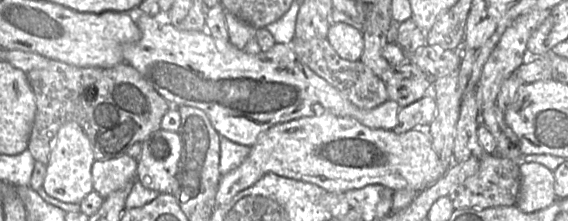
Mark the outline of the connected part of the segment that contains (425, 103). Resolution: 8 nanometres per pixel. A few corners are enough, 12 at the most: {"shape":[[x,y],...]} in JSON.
{"shape":[[432,92],[400,108],[394,133],[426,129],[437,111]]}

